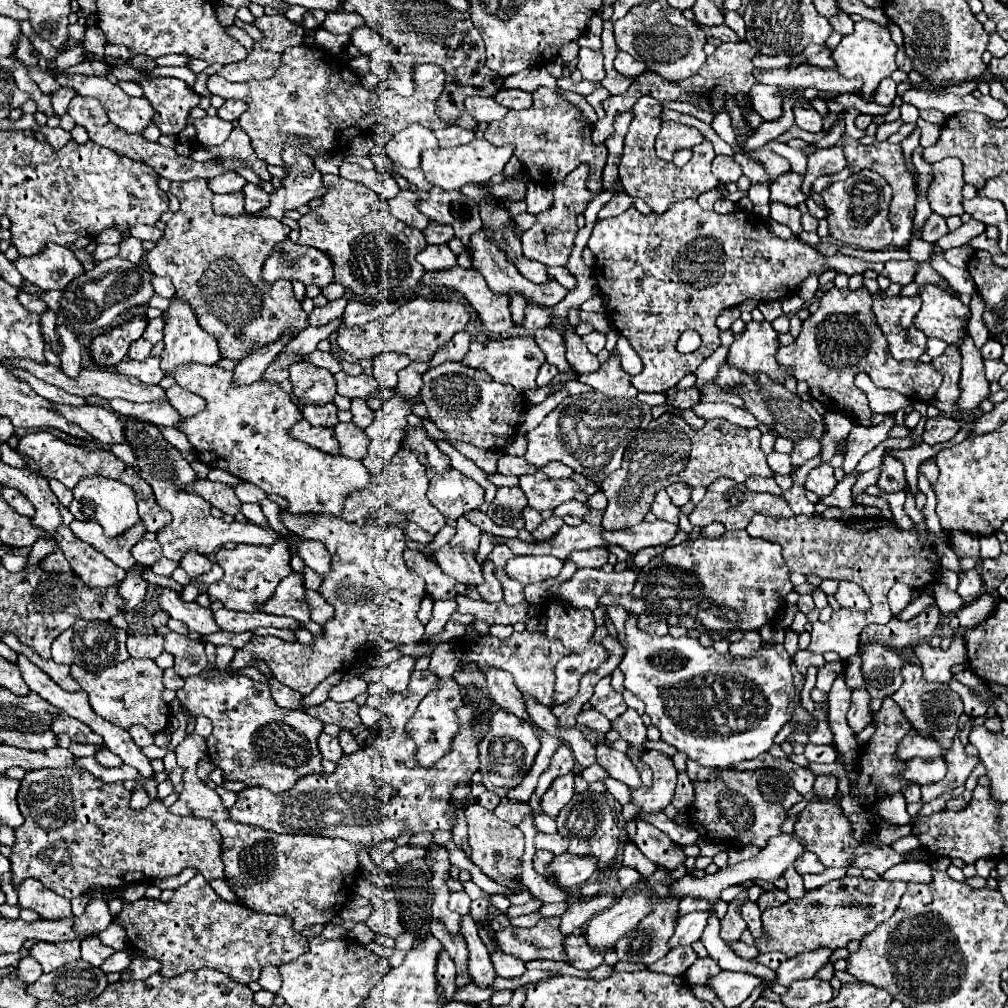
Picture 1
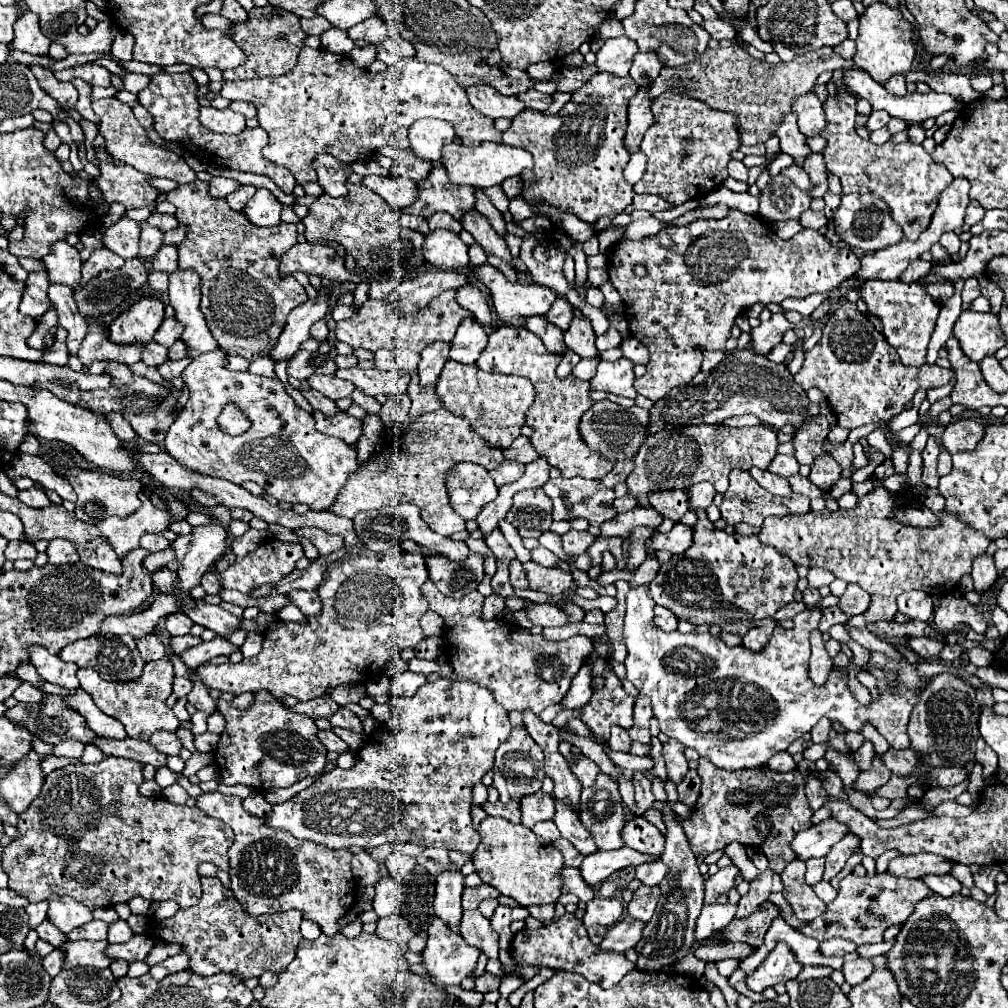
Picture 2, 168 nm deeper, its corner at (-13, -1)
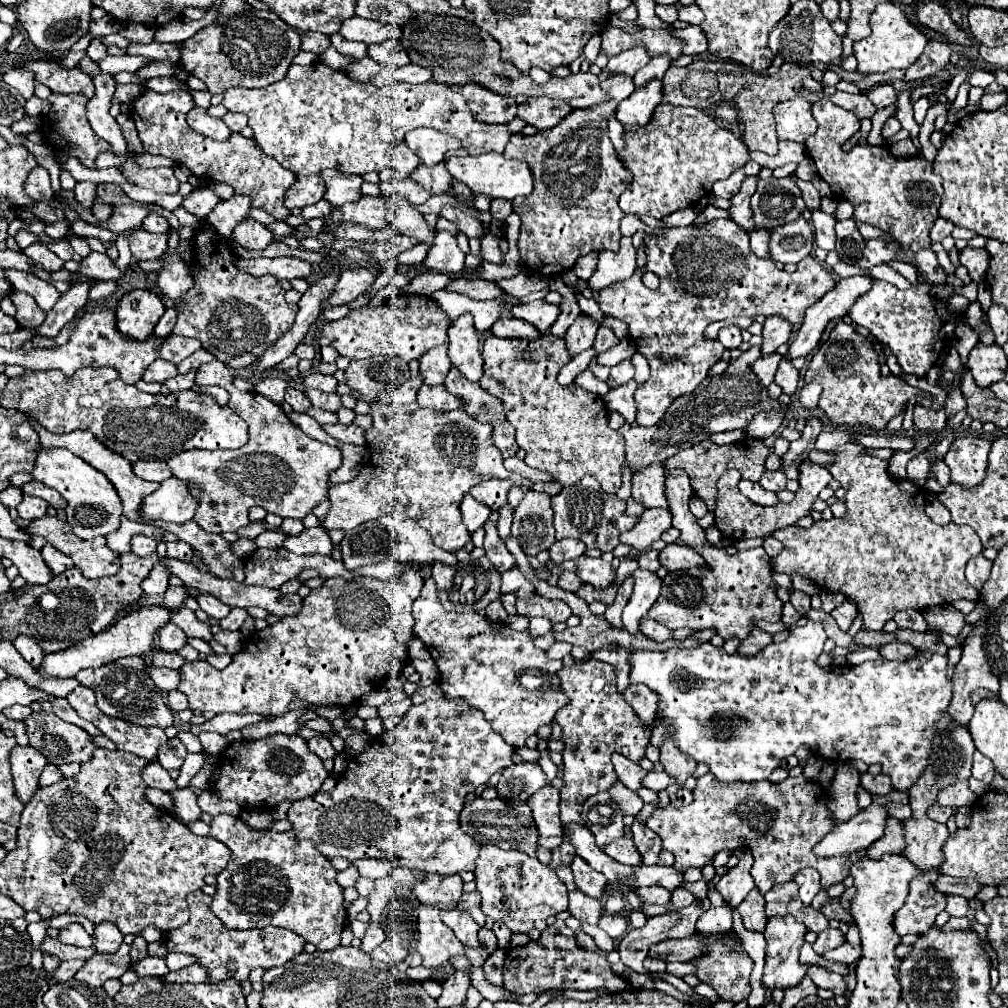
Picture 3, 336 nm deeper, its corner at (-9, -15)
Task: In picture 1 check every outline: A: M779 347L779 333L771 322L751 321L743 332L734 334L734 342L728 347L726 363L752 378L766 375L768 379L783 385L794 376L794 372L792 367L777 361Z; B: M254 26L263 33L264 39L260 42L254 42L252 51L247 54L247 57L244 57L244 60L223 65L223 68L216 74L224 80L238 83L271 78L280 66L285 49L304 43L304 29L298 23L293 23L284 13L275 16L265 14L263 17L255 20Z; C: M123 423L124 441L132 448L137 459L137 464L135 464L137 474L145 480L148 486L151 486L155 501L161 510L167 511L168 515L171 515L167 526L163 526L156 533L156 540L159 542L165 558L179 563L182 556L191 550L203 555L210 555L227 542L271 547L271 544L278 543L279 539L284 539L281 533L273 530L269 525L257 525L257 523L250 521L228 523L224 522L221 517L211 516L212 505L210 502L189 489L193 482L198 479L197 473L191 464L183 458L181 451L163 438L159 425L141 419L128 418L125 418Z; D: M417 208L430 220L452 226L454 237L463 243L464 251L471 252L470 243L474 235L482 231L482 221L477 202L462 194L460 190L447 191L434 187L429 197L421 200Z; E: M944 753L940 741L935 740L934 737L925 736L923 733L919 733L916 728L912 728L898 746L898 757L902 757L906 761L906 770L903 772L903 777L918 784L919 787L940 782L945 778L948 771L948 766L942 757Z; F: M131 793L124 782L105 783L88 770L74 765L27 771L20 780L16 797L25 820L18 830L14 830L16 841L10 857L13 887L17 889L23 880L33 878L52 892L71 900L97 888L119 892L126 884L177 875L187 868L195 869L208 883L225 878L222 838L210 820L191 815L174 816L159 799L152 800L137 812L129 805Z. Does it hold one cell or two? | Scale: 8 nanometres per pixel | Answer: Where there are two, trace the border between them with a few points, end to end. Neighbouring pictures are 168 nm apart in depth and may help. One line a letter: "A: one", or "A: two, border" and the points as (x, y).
A: one
B: one
C: one
D: one
E: two, border (941, 757), (914, 757), (906, 761)
F: one

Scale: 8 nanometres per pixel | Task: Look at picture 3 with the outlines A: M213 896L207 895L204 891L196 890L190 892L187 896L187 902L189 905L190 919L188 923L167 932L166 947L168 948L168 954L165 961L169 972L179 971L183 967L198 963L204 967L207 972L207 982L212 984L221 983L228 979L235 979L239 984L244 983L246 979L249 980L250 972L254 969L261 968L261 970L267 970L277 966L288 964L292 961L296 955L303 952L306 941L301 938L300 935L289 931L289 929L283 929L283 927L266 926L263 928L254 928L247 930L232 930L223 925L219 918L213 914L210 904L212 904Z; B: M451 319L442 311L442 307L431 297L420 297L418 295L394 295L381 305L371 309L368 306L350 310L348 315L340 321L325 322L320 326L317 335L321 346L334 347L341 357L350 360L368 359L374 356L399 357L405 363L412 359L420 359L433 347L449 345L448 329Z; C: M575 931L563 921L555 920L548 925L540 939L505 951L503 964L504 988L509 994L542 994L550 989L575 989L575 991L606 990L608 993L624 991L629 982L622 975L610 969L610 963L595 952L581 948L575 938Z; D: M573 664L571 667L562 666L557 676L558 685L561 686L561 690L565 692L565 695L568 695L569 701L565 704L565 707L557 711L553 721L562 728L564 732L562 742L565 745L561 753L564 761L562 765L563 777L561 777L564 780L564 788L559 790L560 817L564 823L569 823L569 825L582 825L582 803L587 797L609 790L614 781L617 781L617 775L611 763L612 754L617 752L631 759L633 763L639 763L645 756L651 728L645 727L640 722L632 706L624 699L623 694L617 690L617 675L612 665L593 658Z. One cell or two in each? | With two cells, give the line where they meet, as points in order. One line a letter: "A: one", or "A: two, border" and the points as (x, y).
A: two, border (169, 952), (186, 952), (197, 962)
B: one
C: one
D: one

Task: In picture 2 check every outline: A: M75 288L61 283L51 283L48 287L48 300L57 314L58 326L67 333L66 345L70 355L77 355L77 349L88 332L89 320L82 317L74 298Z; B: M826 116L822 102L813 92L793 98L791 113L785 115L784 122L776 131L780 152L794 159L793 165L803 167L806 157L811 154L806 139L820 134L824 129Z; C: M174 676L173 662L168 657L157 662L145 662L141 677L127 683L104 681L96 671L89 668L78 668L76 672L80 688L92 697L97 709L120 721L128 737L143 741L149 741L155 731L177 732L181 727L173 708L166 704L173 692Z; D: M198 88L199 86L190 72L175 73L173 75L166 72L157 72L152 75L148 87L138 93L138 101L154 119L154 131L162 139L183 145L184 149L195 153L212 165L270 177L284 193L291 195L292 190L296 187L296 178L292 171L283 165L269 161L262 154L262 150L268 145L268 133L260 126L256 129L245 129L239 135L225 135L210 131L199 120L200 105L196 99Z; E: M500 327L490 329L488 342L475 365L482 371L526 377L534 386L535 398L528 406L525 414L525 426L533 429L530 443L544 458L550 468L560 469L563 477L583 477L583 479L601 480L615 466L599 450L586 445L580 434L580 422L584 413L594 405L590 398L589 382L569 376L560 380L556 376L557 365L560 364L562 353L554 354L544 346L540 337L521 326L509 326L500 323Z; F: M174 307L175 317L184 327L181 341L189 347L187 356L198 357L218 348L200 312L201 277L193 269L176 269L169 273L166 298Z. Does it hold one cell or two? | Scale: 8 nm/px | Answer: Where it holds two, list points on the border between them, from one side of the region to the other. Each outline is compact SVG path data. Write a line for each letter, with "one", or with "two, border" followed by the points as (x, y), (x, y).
A: one
B: two, border (792, 111), (798, 130), (806, 138)
C: one
D: one
E: one
F: one

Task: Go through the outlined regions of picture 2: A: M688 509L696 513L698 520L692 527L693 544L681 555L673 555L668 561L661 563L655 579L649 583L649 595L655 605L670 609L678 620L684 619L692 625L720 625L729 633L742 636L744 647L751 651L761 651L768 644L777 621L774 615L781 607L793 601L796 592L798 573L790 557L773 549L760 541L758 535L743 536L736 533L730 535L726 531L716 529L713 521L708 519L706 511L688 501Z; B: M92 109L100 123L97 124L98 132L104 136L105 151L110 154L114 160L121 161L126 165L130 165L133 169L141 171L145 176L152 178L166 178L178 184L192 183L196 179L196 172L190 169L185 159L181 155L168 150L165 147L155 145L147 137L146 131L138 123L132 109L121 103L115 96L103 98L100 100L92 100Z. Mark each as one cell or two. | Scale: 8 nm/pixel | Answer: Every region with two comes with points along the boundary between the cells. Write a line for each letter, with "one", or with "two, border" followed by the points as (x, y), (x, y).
A: two, border (773, 618), (764, 618), (742, 636)
B: one

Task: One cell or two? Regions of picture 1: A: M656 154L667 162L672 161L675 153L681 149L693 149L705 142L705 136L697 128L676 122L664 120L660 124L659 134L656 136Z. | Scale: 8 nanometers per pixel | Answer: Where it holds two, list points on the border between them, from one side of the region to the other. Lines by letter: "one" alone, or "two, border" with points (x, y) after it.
A: one

